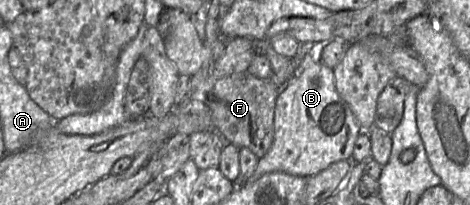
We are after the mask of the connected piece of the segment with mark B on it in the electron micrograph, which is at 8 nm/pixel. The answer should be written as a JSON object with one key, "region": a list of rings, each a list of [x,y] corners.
{"region":[[[321,61],[301,67],[297,74],[279,91],[274,110],[274,137],[269,151],[258,159],[254,173],[248,180],[255,181],[271,172],[311,177],[341,160],[352,160],[355,141],[363,133],[349,106],[336,91],[333,70]]]}

